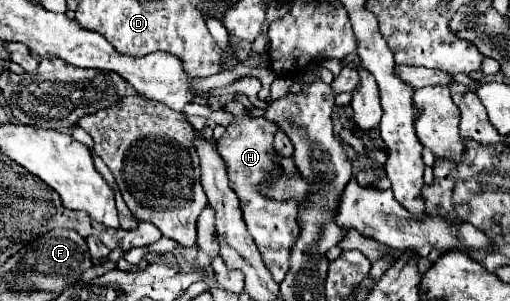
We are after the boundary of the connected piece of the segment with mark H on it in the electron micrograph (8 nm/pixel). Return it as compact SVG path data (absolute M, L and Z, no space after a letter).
M231 101L223 107L225 111L233 113L235 123L231 123L223 137L217 141L217 151L225 161L227 173L229 173L229 183L231 189L237 193L239 201L241 201L241 211L243 211L243 221L261 253L261 259L265 263L265 267L271 271L273 279L277 283L281 283L285 279L285 273L289 271L289 249L293 249L293 241L297 241L297 233L299 233L299 225L297 225L297 201L287 201L287 203L279 203L279 201L271 201L265 199L259 193L259 183L269 177L271 173L277 173L279 167L273 161L275 151L273 151L273 135L279 129L277 125L273 125L271 121L267 121L265 117L249 117L247 109L237 103Z

